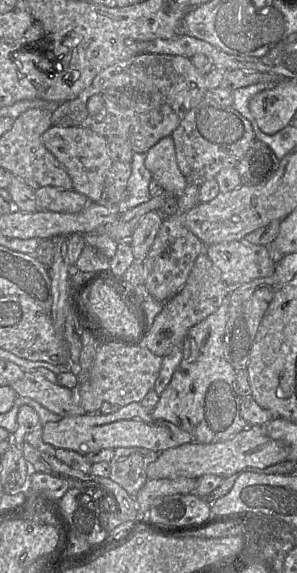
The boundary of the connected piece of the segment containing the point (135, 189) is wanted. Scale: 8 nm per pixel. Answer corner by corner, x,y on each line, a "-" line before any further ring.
133,153
131,161
131,175
128,179
127,198
120,203
111,203
101,198
98,204
108,207
112,212
120,214
124,210
132,209
147,202
151,196
149,184
152,180
151,172
145,167
145,153

